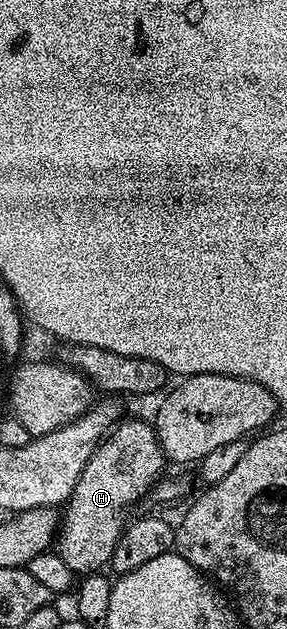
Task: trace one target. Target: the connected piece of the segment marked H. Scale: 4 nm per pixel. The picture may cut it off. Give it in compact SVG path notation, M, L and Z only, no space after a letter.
M120 420L103 438L65 503L59 528L60 543L65 543L58 544L57 551L70 570L77 575L90 575L100 572L110 562L113 547L117 547L117 539L121 539L128 520L127 508L142 493L152 492L153 486L164 476L163 465L163 449L150 420Z

